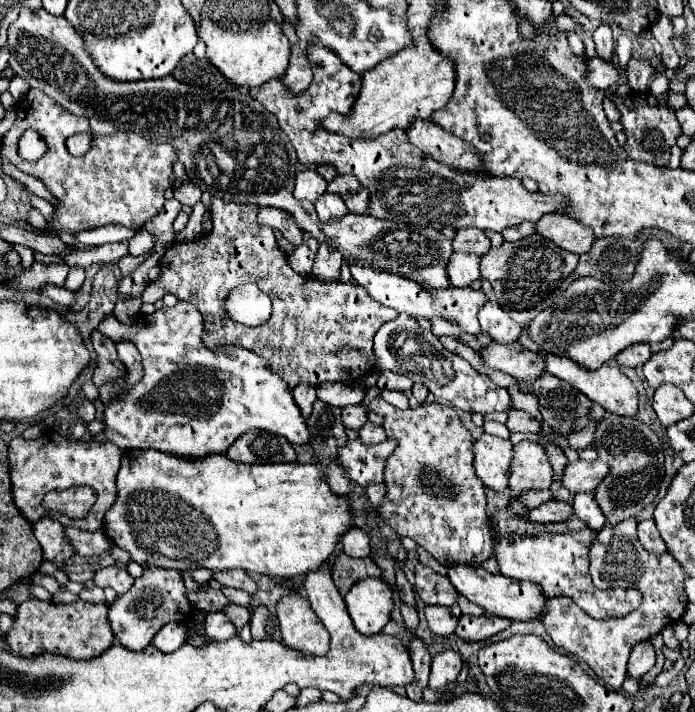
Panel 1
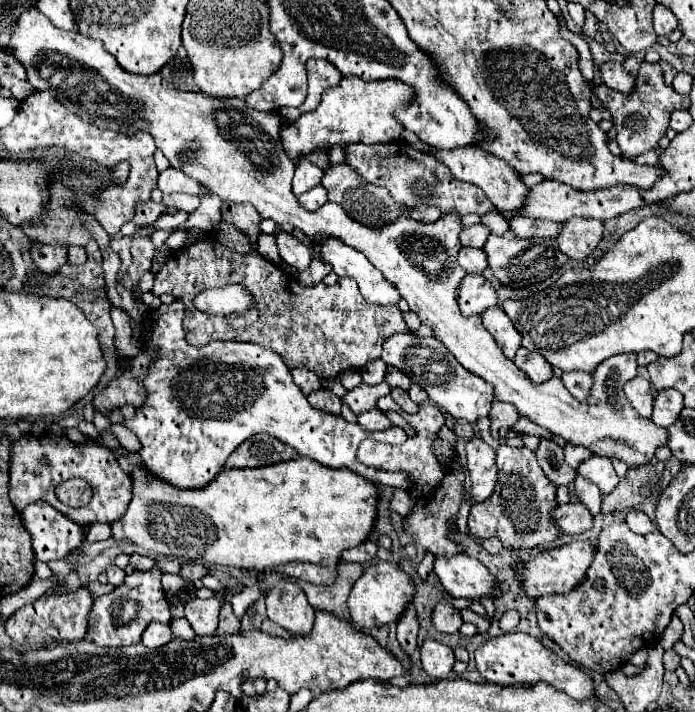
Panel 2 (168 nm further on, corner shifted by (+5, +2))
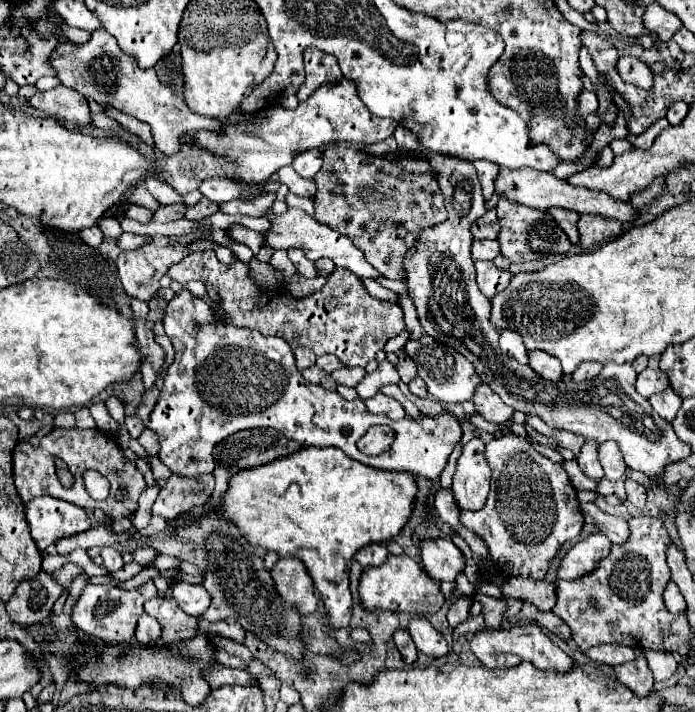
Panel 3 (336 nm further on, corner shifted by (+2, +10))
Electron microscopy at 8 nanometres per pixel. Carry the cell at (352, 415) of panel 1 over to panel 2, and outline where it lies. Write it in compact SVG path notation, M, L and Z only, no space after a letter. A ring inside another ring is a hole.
M386 380L380 382L380 384L376 384L376 386L360 384L360 386L356 386L354 390L348 390L346 396L342 398L342 402L348 404L354 414L362 414L362 412L374 408L376 402L378 402L378 398L390 394L390 390L392 390L392 388L390 388L390 384L388 384Z

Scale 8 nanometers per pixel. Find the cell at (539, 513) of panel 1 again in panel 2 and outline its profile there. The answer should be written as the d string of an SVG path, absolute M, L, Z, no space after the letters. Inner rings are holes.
M582 502L562 504L554 510L552 516L554 522L564 530L564 534L582 534L590 530L594 522L594 516L590 514L590 510L586 510L586 506L582 506Z

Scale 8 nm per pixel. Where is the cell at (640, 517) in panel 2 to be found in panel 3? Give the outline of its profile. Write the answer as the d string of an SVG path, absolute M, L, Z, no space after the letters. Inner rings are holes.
M625 480L625 488L627 488L627 500L635 508L643 508L645 506L645 486L641 486L633 480Z

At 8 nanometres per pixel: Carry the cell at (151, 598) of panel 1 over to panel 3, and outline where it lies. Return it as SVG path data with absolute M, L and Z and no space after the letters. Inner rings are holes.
M149 580L143 586L133 588L133 590L125 590L125 588L111 586L111 584L87 584L81 598L73 606L73 622L77 624L79 630L93 636L95 640L123 644L123 642L133 640L135 624L141 618L141 614L145 612L143 604L155 596L157 596L157 588L155 588L153 580Z

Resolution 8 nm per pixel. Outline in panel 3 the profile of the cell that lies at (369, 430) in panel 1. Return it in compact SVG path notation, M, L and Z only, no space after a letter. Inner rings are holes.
M375 394L373 398L365 400L365 406L369 408L371 414L383 414L383 416L387 416L387 418L391 418L391 420L401 420L401 418L405 418L403 406L401 406L397 400L389 398L389 396L383 396L383 394Z

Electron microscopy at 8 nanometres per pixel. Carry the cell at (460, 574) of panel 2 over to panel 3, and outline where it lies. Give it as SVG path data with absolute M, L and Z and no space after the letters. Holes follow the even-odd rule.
M449 538L423 540L421 560L425 572L439 582L455 582L465 570L465 556Z

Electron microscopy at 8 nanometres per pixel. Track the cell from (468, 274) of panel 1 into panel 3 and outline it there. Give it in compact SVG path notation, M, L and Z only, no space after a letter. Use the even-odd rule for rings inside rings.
M473 240L471 258L473 260L493 260L499 254L497 240Z

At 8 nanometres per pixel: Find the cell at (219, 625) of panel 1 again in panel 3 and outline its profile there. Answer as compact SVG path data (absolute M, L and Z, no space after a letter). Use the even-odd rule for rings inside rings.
M187 582L173 584L173 598L179 602L179 606L185 614L195 616L195 618L205 614L205 610L211 604L211 594L203 586L195 586L195 584L187 584Z

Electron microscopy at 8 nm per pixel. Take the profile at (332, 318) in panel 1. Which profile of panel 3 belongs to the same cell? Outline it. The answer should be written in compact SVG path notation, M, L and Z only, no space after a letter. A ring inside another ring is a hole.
M203 250L187 254L179 264L171 266L167 276L179 284L193 280L205 282L217 290L219 302L215 304L213 318L221 324L233 324L239 328L253 328L265 336L279 336L289 342L291 348L311 348L317 356L335 354L345 366L367 366L387 340L405 332L405 314L399 304L383 302L365 290L361 278L349 274L349 270L337 268L323 290L305 298L295 298L285 286L261 288L249 276L249 264L233 256L231 264L217 260L215 250Z

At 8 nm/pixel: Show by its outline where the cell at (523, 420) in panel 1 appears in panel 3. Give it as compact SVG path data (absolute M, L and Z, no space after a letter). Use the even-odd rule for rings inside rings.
M485 384L477 386L477 394L473 396L473 402L475 402L477 412L487 422L493 422L493 424L505 424L507 420L511 420L511 416L515 412L501 398L497 398L497 394L493 394L493 390L489 390L489 386L485 386Z

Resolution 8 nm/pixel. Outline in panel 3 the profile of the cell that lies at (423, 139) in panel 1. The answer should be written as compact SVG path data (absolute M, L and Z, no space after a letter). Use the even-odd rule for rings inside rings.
M499 166L499 174L495 178L495 192L497 192L499 198L507 198L513 204L529 206L529 208L535 208L535 210L545 210L545 208L557 206L557 208L577 210L579 214L583 214L583 212L603 214L603 216L615 218L619 222L633 222L635 220L635 210L631 208L631 204L615 202L603 192L591 192L591 190L585 190L585 188L569 186L565 180L555 178L551 172L541 172L541 170L533 170L533 168L513 170L513 168L507 168L507 166Z

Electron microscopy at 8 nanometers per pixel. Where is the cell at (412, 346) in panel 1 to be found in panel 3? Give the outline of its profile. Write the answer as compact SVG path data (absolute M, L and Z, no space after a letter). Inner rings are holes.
M423 334L419 340L407 340L403 350L411 356L411 360L417 364L419 376L425 380L429 394L439 400L441 404L463 404L467 400L473 400L475 388L481 384L481 378L477 378L477 372L473 370L473 364L453 350L451 346L445 346L437 342L435 338L429 338L429 334Z

